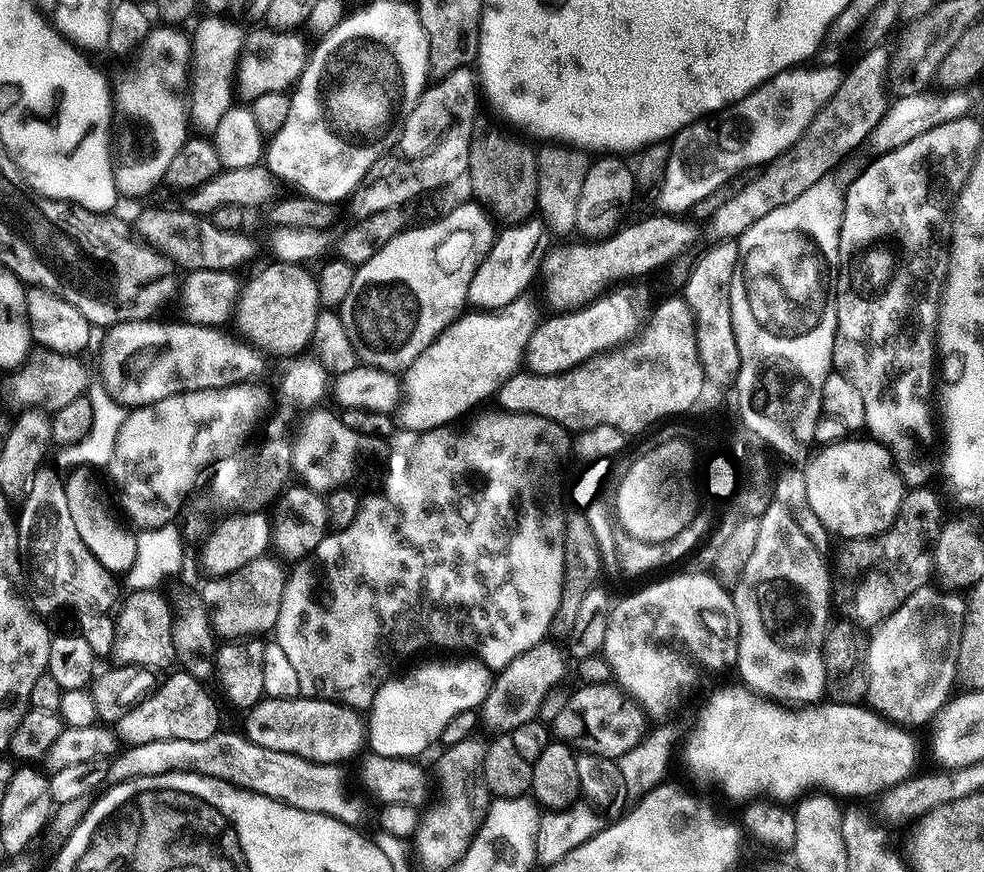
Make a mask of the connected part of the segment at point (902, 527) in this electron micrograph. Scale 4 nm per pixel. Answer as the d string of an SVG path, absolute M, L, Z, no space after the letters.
M929 486L905 491L900 514L891 528L880 536L849 540L843 546L848 555L848 580L852 583L852 601L847 615L865 630L881 624L914 590L925 587L934 576L933 545L944 527L946 515L940 496Z

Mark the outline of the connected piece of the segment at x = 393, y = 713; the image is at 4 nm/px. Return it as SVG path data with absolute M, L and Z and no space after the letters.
M468 658L460 659L464 660L458 661L457 664L420 664L417 668L409 667L407 669L409 672L406 673L405 676L397 675L395 678L387 680L387 682L382 685L382 687L378 690L378 694L374 698L370 711L366 716L366 744L367 747L375 753L375 755L399 756L401 758L420 758L420 755L422 755L432 743L435 745L437 741L439 741L442 730L446 726L446 722L450 722L450 718L454 718L454 714L462 714L462 710L470 710L471 708L479 709L481 705L483 705L484 699L486 698L486 694L488 693L488 689L490 687L489 675L477 661L473 660L473 662L470 662L468 661Z

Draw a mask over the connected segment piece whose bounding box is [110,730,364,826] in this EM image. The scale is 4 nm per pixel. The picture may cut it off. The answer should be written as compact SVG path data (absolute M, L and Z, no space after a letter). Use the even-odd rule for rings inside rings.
M227 730L218 731L210 738L202 738L202 742L162 738L158 742L136 744L121 751L110 764L111 779L116 782L167 772L193 772L230 782L298 810L326 815L343 824L360 826L364 820L364 804L358 797L348 793L344 770L339 764L315 764L294 754L266 750L249 740L247 735L240 733L239 736Z

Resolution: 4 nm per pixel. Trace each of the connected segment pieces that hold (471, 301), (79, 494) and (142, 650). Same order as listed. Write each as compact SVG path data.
M527 218L519 224L505 227L497 235L482 266L474 270L474 278L470 281L468 304L476 310L495 310L514 302L514 298L525 295L529 291L532 279L535 276L537 279L541 271L545 255L550 248L548 239L548 226L540 218Z
M86 467L74 468L67 473L64 489L70 518L73 519L82 542L86 543L87 548L100 564L113 574L125 574L136 558L137 535L133 531L128 532L116 520L106 502L103 488L94 476L93 469Z
M142 589L131 591L128 598L119 605L116 622L116 647L114 656L120 664L137 664L143 668L171 669L177 659L177 651L172 633L174 608L160 590Z

